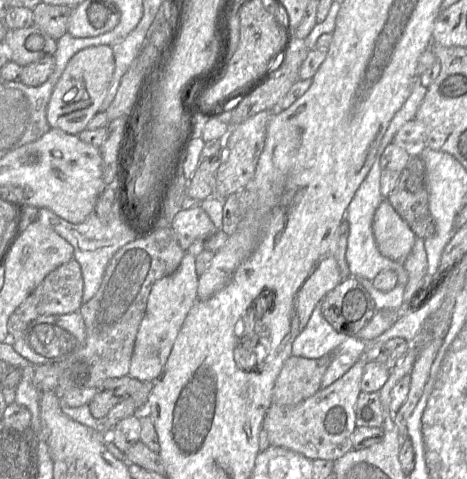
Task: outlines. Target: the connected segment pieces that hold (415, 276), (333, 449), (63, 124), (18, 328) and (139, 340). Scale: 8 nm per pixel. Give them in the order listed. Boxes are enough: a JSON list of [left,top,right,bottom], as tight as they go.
[[403,238,431,305],[263,353,373,461],[47,45,115,135],[8,258,83,337],[128,253,199,382]]

